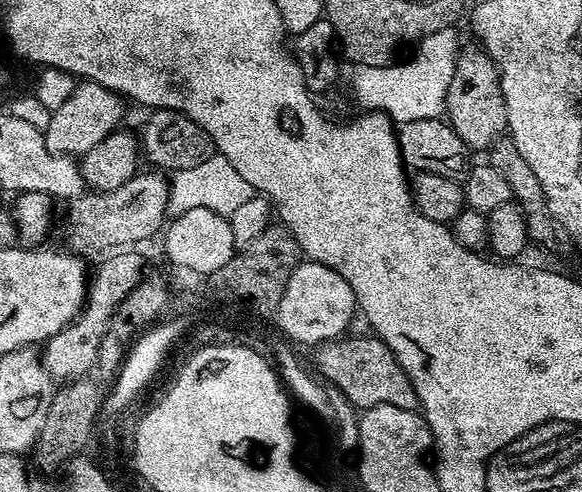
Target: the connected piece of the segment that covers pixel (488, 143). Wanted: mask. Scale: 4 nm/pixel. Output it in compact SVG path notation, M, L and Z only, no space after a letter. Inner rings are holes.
M463 46L458 53L455 72L448 85L445 118L450 127L465 141L467 148L493 148L498 138L507 130L506 102L500 85L500 77L492 57L481 46Z

